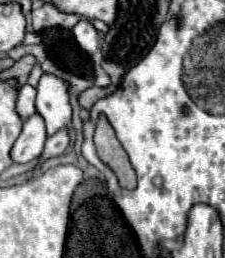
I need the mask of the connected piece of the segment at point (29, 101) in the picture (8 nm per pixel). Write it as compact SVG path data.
M25 83L21 89L19 89L19 97L17 97L17 113L25 119L29 115L35 113L35 95L37 95L37 89L29 83Z

